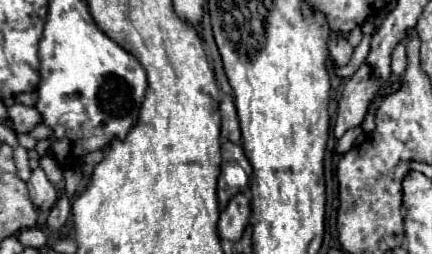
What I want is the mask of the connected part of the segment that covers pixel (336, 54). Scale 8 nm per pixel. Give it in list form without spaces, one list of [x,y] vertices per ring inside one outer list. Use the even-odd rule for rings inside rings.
[[[333,36],[331,40],[329,40],[329,54],[333,56],[333,60],[335,60],[335,66],[345,66],[347,62],[349,62],[349,58],[351,58],[351,54],[353,54],[353,48],[349,46],[349,42],[345,40],[345,38],[341,38],[341,36]]]

